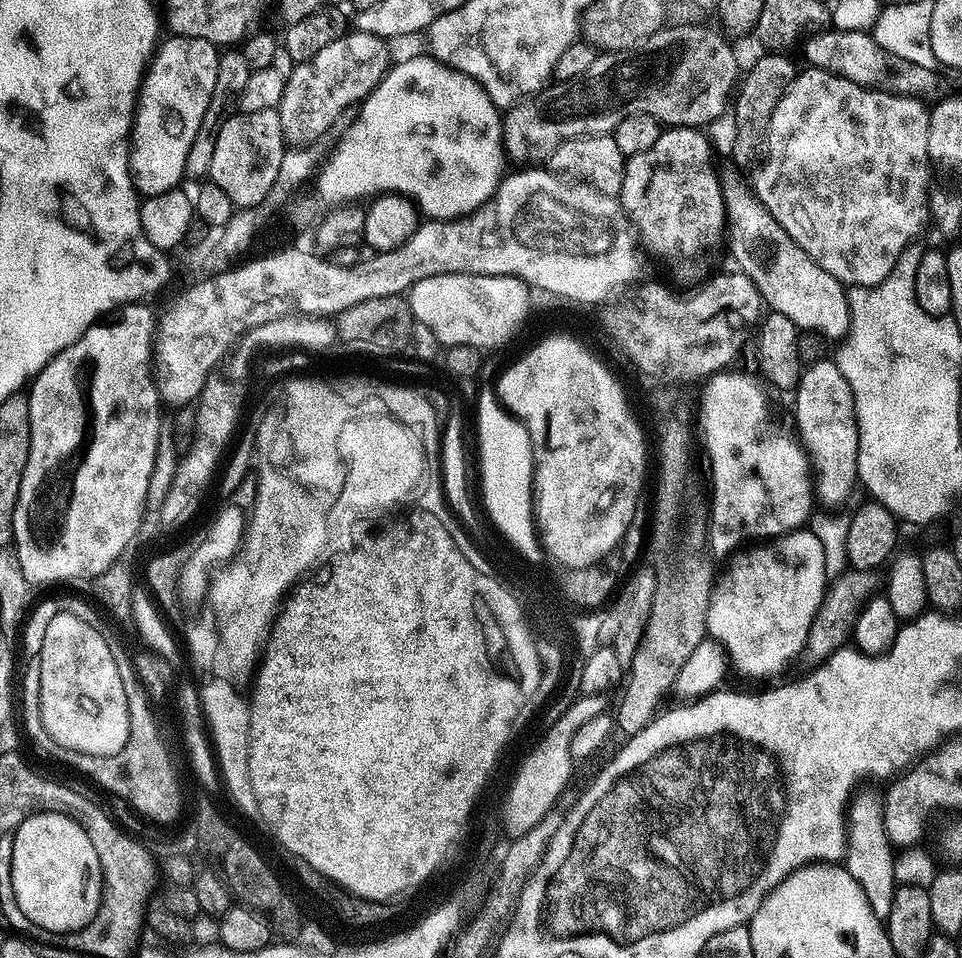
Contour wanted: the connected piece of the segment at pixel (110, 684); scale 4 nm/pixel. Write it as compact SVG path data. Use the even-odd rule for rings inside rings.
M56 616L38 652L38 663L41 666L41 716L50 738L59 746L78 750L82 754L118 754L118 750L126 746L126 738L130 734L126 690L118 675L118 666L114 666L110 646L106 646L106 638L102 638L100 629L76 620L74 616Z

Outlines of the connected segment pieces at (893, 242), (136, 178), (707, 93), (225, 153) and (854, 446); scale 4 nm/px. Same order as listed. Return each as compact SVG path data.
M808 66L805 69L805 72L804 69L797 71L796 77L792 79L790 86L782 94L778 106L774 106L774 114L770 118L768 134L764 141L762 159L751 169L753 172L750 188L753 193L758 194L758 199L764 205L765 212L768 212L783 226L789 238L818 266L822 266L826 274L834 274L834 278L838 278L845 286L872 288L875 284L881 284L888 277L890 270L894 270L902 250L917 243L921 239L920 231L926 226L929 227L930 224L928 200L933 177L930 156L930 108L927 103L923 104L923 99L914 96L864 87L858 82L850 81L836 75L835 72L822 68Z
M175 34L169 35L168 42L164 45L164 43L159 47L151 66L147 74L145 75L144 83L141 85L141 94L140 99L137 105L137 115L133 125L133 139L130 146L130 151L132 154L132 181L134 182L134 186L136 187L136 191L140 193L141 197L147 198L149 196L153 196L154 194L166 194L171 190L171 188L180 188L182 182L180 179L185 179L186 176L186 158L190 158L190 146L194 146L194 138L198 134L198 130L202 126L202 118L206 114L206 106L210 106L210 94L214 94L214 82L218 82L218 58L220 57L220 52L218 51L217 45L211 44L210 42L206 42L206 38L190 38L188 36L177 36Z
M676 24L659 28L639 48L631 52L604 52L597 55L592 71L573 80L549 83L542 92L518 104L503 117L505 151L509 157L524 162L544 162L562 142L579 136L611 134L630 114L650 114L661 125L674 128L703 129L712 124L724 111L729 111L730 101L738 88L742 67L736 61L736 52L720 32L704 24Z
M277 109L254 110L253 112L237 111L224 121L222 130L218 130L218 142L214 142L214 158L210 158L208 176L211 183L224 191L230 202L240 210L255 210L266 198L281 168L282 156L286 149L282 118Z
M819 358L808 364L800 373L800 381L796 383L794 389L794 397L796 396L796 429L794 428L795 435L798 437L801 444L804 445L804 451L807 452L809 460L812 461L812 468L814 471L814 492L824 504L832 504L828 506L840 506L840 503L847 498L852 490L852 486L856 486L858 477L856 471L858 470L858 434L856 426L856 411L854 410L854 394L850 390L850 382L846 382L846 378L842 378L842 370L836 365L835 359Z

